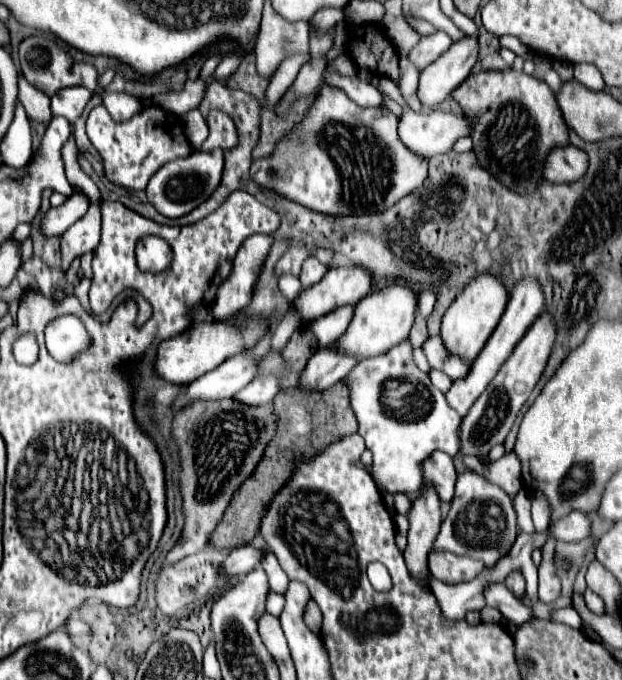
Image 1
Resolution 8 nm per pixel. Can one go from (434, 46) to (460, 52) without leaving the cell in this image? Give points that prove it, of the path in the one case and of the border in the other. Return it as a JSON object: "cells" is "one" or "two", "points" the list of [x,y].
{"cells":"two","points":[[420,71],[424,70],[434,60],[437,60],[446,50],[449,50],[453,43]]}

